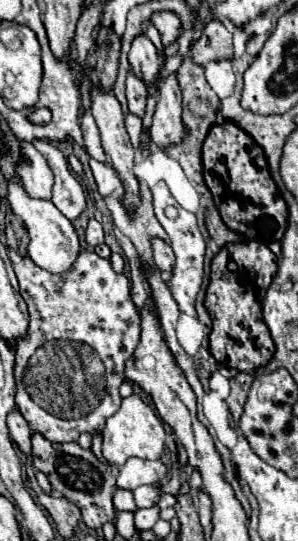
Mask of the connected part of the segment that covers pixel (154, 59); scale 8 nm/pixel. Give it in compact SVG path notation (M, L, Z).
M145 34L133 38L129 50L129 64L131 68L135 68L135 72L139 72L139 76L143 76L145 84L159 84L157 72L161 70L163 62L165 60L157 54L157 48Z

